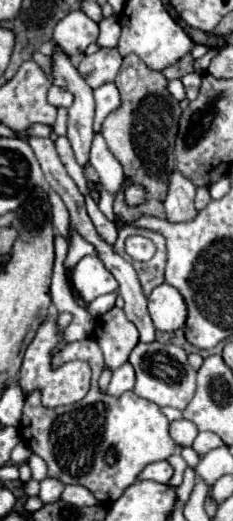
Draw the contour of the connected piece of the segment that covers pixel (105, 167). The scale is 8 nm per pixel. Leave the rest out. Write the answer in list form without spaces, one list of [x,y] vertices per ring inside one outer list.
[[[102,134],[94,136],[92,150],[90,150],[90,164],[100,176],[100,184],[106,192],[114,194],[114,156],[108,150],[106,142],[102,140]]]

